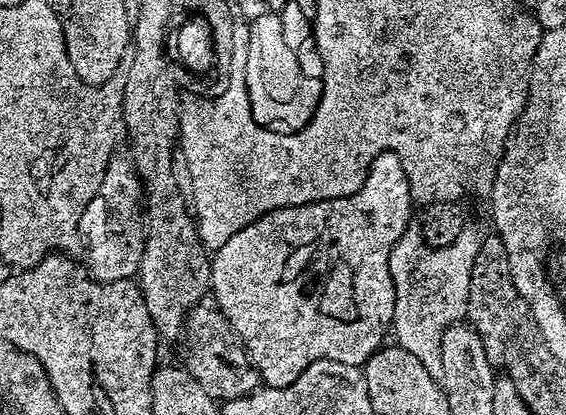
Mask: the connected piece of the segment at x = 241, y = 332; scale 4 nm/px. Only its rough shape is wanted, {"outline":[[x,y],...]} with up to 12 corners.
{"outline":[[384,151],[358,193],[274,209],[211,256],[266,387],[363,368],[414,219]]}

